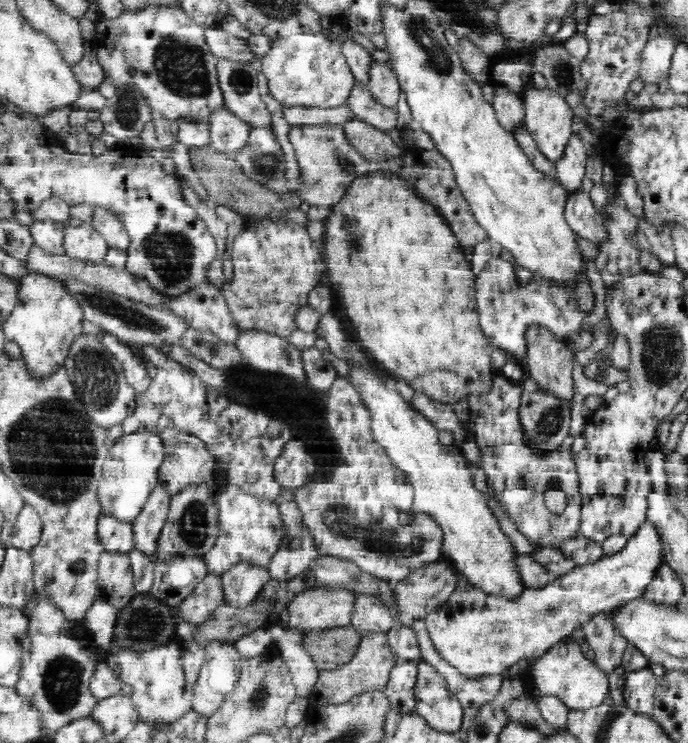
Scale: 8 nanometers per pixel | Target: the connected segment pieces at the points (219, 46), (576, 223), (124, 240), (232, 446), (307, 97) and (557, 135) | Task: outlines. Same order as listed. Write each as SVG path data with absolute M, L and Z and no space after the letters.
M205 26L205 35L211 51L218 57L223 56L228 60L236 62L251 62L254 58L260 58L255 53L255 49L248 44L248 39L234 36L219 26Z
M580 189L568 192L563 216L575 235L591 242L596 243L607 234L588 192Z
M92 205L92 207L94 208L88 224L104 238L109 248L126 251L129 246L129 237L125 225L113 211L98 205Z
M148 344L133 347L133 350L140 360L154 364L157 373L146 392L136 393L136 408L121 424L123 434L148 431L159 436L162 431L176 427L186 434L198 436L206 442L208 452L224 464L228 482L238 486L244 493L275 501L281 487L274 481L274 460L282 452L284 442L291 439L290 428L278 420L268 418L266 414L260 414L260 411L226 400L208 388L191 368L171 360L164 353L160 354Z
M323 33L306 34L306 42L300 40L300 36L276 40L268 56L262 57L261 65L268 79L270 94L286 106L333 109L348 105L357 83L342 44L326 38Z
M532 79L526 82L517 94L524 102L529 135L534 139L544 156L547 156L550 160L558 160L564 152L570 134L572 134L574 110L564 97L560 96L560 93L552 90L548 85L544 88L538 88Z

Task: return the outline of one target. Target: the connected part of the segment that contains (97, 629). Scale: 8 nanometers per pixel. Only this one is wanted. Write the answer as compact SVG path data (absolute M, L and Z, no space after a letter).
M97 597L93 604L88 607L82 620L97 644L105 646L107 650L112 643L112 634L114 626L116 626L118 612L117 607L113 607L103 598Z

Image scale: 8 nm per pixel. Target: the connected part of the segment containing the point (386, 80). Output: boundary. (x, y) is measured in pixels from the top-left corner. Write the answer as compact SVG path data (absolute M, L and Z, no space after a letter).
M373 61L368 89L376 103L389 109L396 108L401 92L396 75L388 69L388 65Z

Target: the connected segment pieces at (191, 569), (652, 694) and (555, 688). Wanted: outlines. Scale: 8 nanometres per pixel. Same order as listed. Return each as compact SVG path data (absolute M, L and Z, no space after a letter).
M181 556L173 558L172 560L155 563L154 582L152 583L149 592L168 606L176 606L186 598L194 587L207 575L207 570L203 561L203 557Z
M650 668L629 672L626 675L626 684L623 686L628 712L650 716L655 708L658 684L658 677Z
M556 643L542 656L530 662L531 681L528 686L534 687L534 697L558 698L569 711L586 711L598 707L609 692L608 674L582 654L580 643Z

